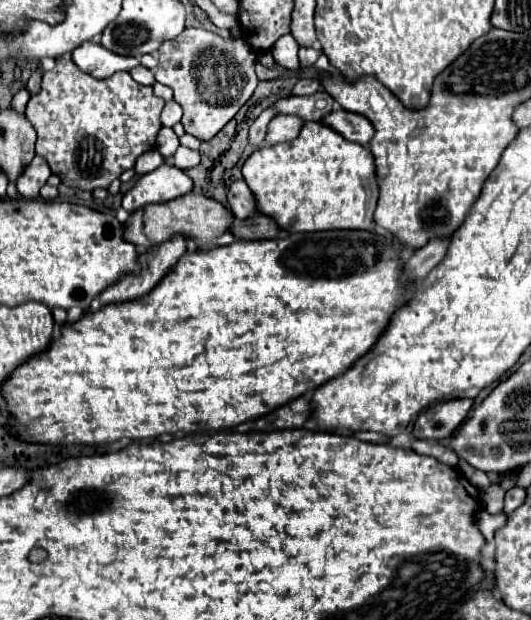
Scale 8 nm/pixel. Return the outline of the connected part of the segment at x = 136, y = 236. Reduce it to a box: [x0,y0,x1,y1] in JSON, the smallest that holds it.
[123,192,233,252]

